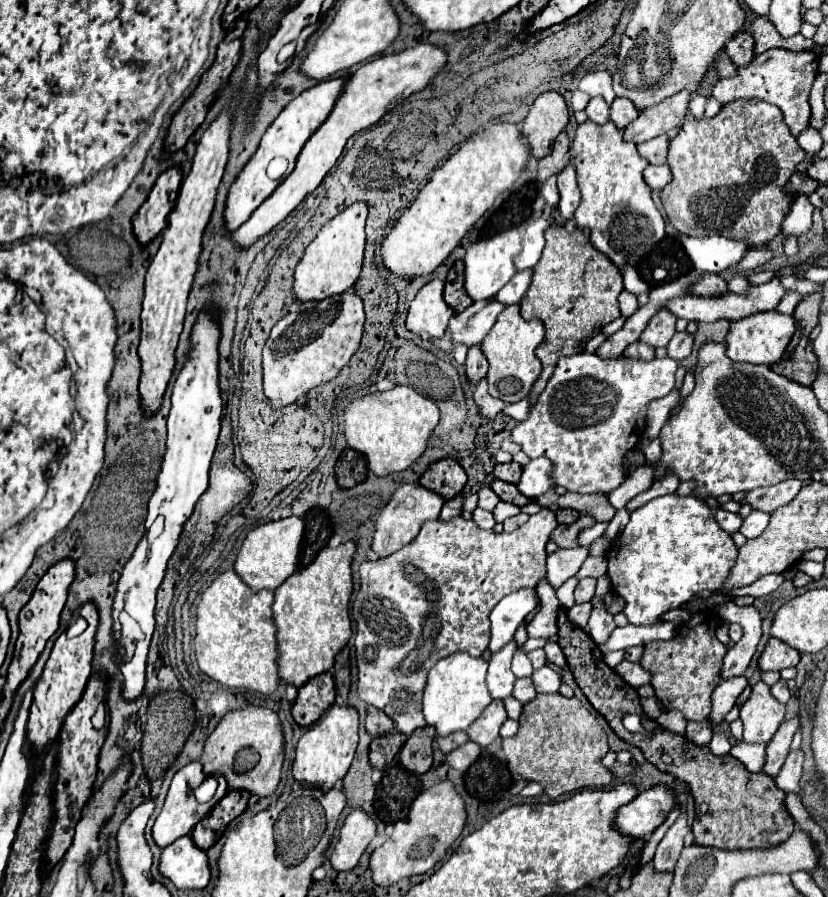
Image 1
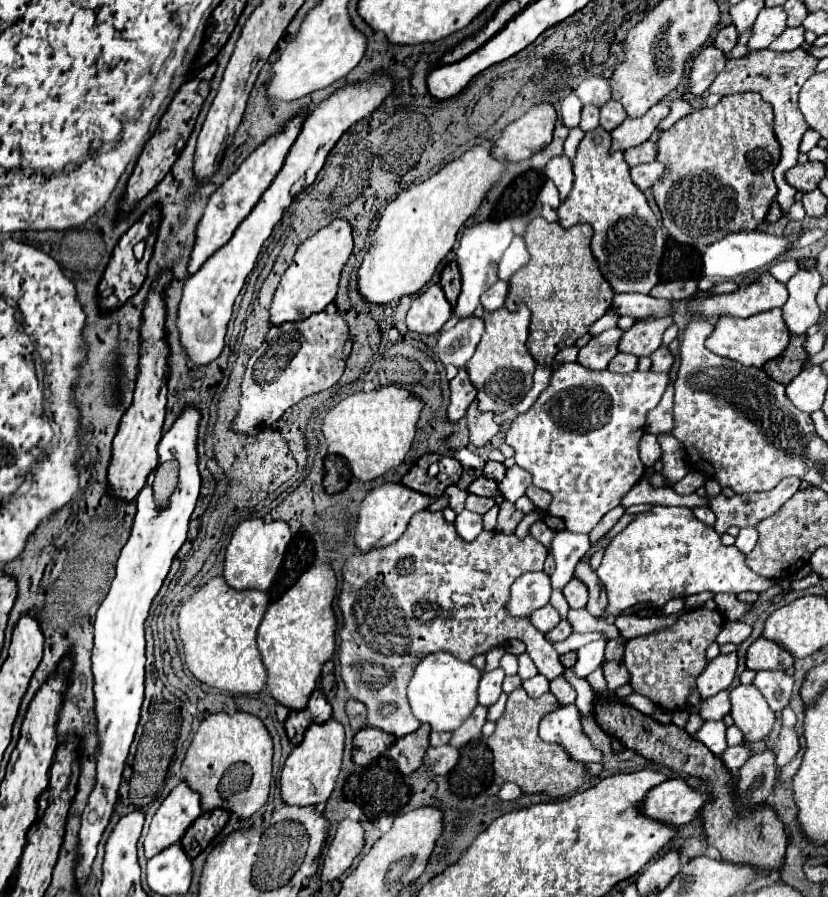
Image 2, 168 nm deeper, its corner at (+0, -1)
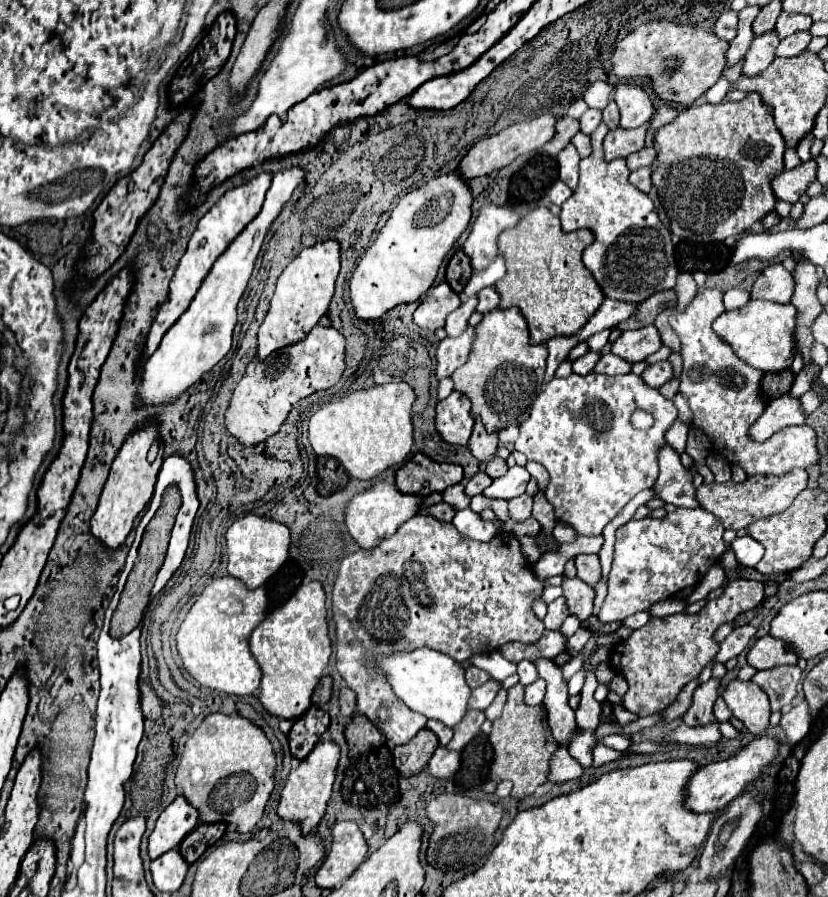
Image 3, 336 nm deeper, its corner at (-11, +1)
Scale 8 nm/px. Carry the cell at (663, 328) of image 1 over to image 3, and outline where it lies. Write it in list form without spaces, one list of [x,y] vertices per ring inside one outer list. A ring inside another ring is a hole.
[[[652,324],[640,330],[622,332],[622,336],[612,344],[612,352],[628,362],[640,362],[646,360],[656,350],[660,350],[660,346],[662,346],[660,332]]]

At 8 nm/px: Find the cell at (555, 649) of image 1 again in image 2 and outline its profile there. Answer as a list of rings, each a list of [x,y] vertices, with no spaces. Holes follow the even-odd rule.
[[[565,670],[565,678],[571,682],[571,686],[575,688],[577,692],[577,700],[575,700],[575,706],[579,708],[579,712],[583,716],[593,716],[593,692],[587,684],[587,680],[581,680],[581,678],[573,678],[569,670]]]

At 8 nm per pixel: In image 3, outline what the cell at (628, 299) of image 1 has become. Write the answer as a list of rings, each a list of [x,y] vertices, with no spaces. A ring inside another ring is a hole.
[[[602,330],[598,334],[592,334],[588,338],[588,346],[590,350],[604,350],[604,346],[608,344],[608,338],[610,338],[610,330]]]

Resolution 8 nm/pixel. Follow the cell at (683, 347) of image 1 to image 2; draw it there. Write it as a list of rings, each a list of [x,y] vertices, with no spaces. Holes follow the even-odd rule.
[[[659,348],[651,354],[651,370],[653,372],[669,372],[673,364],[673,356],[669,354],[669,348]]]

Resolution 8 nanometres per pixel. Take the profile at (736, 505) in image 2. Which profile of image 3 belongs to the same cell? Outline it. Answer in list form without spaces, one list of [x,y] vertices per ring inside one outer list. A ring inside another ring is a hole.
[[[796,468],[796,470],[788,472],[788,476],[782,476],[782,478],[752,476],[740,484],[734,484],[732,480],[728,480],[724,484],[718,484],[718,482],[702,484],[700,488],[696,488],[696,494],[698,494],[700,506],[708,512],[714,512],[720,518],[720,522],[724,524],[724,528],[740,530],[740,528],[748,528],[750,524],[754,524],[762,518],[784,512],[806,486],[808,486],[808,472]]]

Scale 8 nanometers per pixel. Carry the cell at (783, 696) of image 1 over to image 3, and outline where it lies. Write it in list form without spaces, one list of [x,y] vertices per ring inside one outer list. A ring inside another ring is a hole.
[[[776,666],[770,670],[758,670],[752,682],[756,682],[768,694],[772,710],[778,712],[782,706],[794,700],[800,676],[802,670],[798,666]]]

